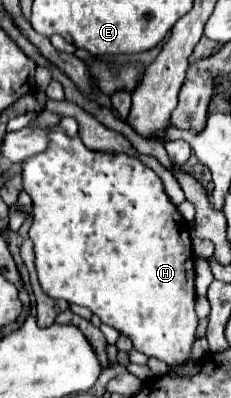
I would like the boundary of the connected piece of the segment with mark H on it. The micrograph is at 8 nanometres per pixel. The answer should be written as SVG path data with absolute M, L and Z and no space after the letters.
M61 129L51 131L51 145L45 153L29 157L23 161L23 189L33 199L33 225L29 229L29 237L35 243L35 267L39 273L39 283L43 291L53 299L65 299L67 303L89 307L95 315L101 317L103 323L115 327L119 333L127 335L133 341L133 347L147 357L157 357L165 361L169 367L185 363L195 341L197 315L195 315L195 261L189 239L189 223L181 217L177 207L169 201L163 191L163 183L155 171L145 167L139 159L123 155L123 153L99 153L91 151L83 145L79 137L67 137Z

